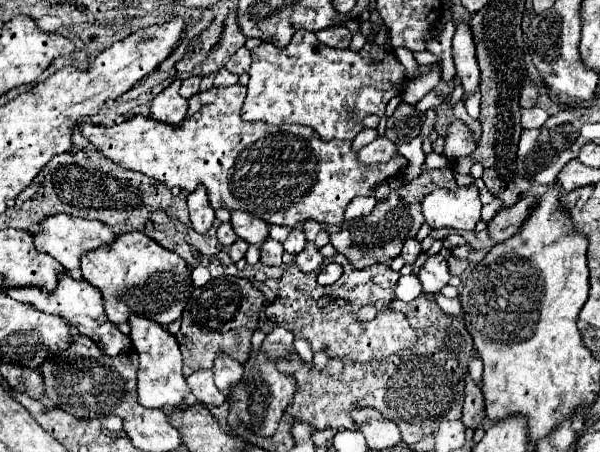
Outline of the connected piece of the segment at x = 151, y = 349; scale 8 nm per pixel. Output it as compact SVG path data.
M131 316L129 318L131 326L131 342L139 354L139 370L137 370L137 398L139 404L145 408L161 408L161 410L171 410L175 406L181 406L183 400L191 394L185 382L185 376L181 372L181 352L179 344L173 334L169 334L163 326L155 324L149 318L143 316Z

